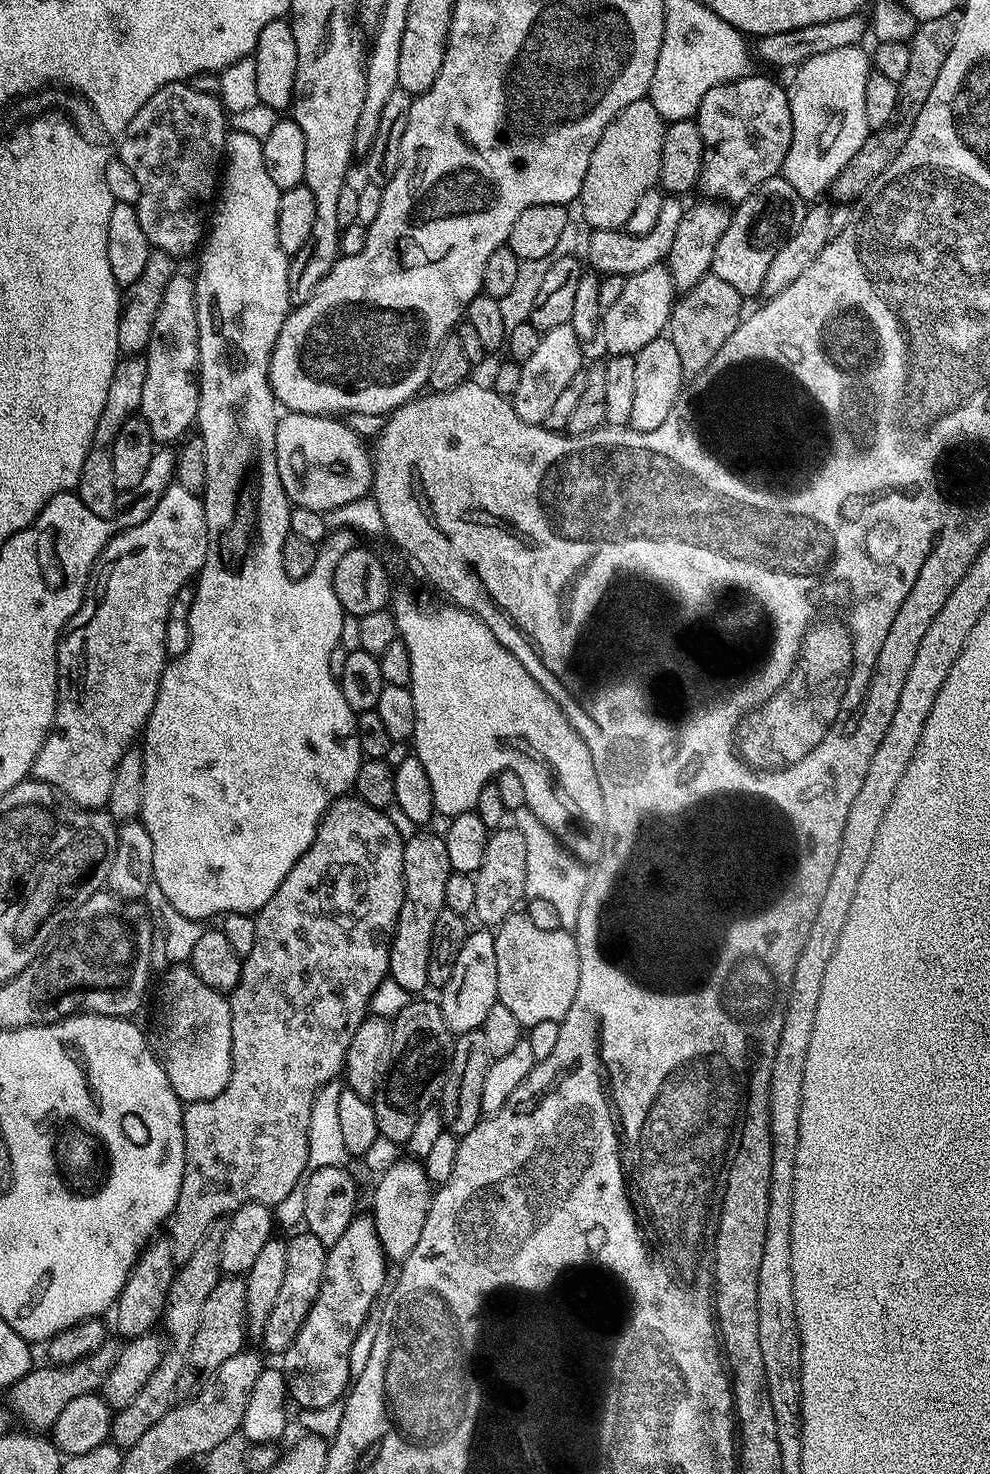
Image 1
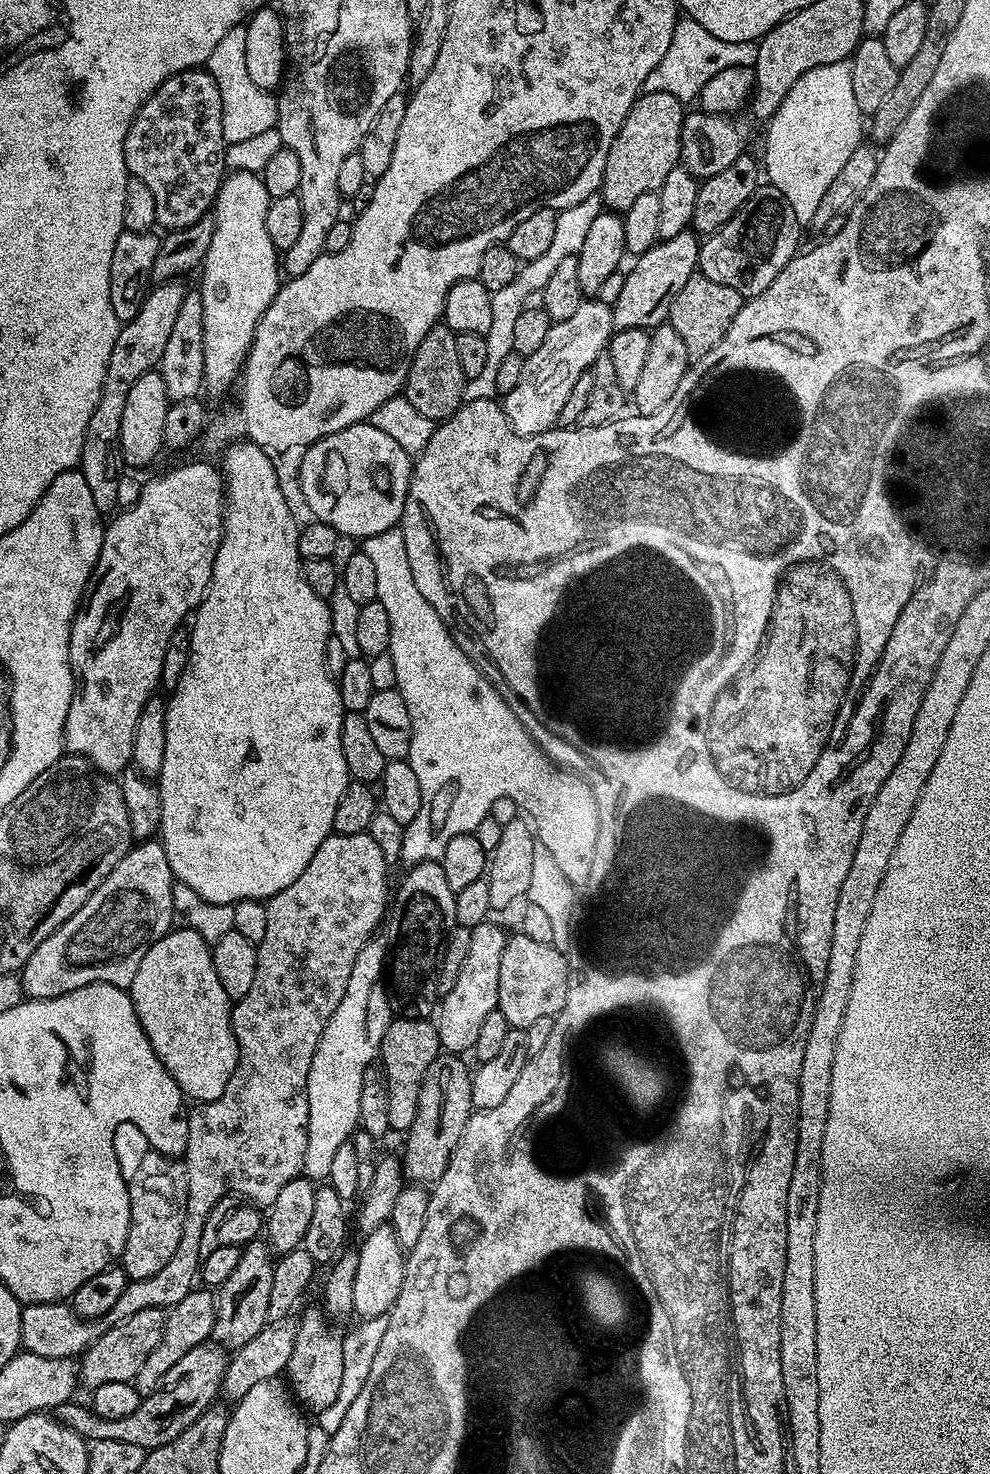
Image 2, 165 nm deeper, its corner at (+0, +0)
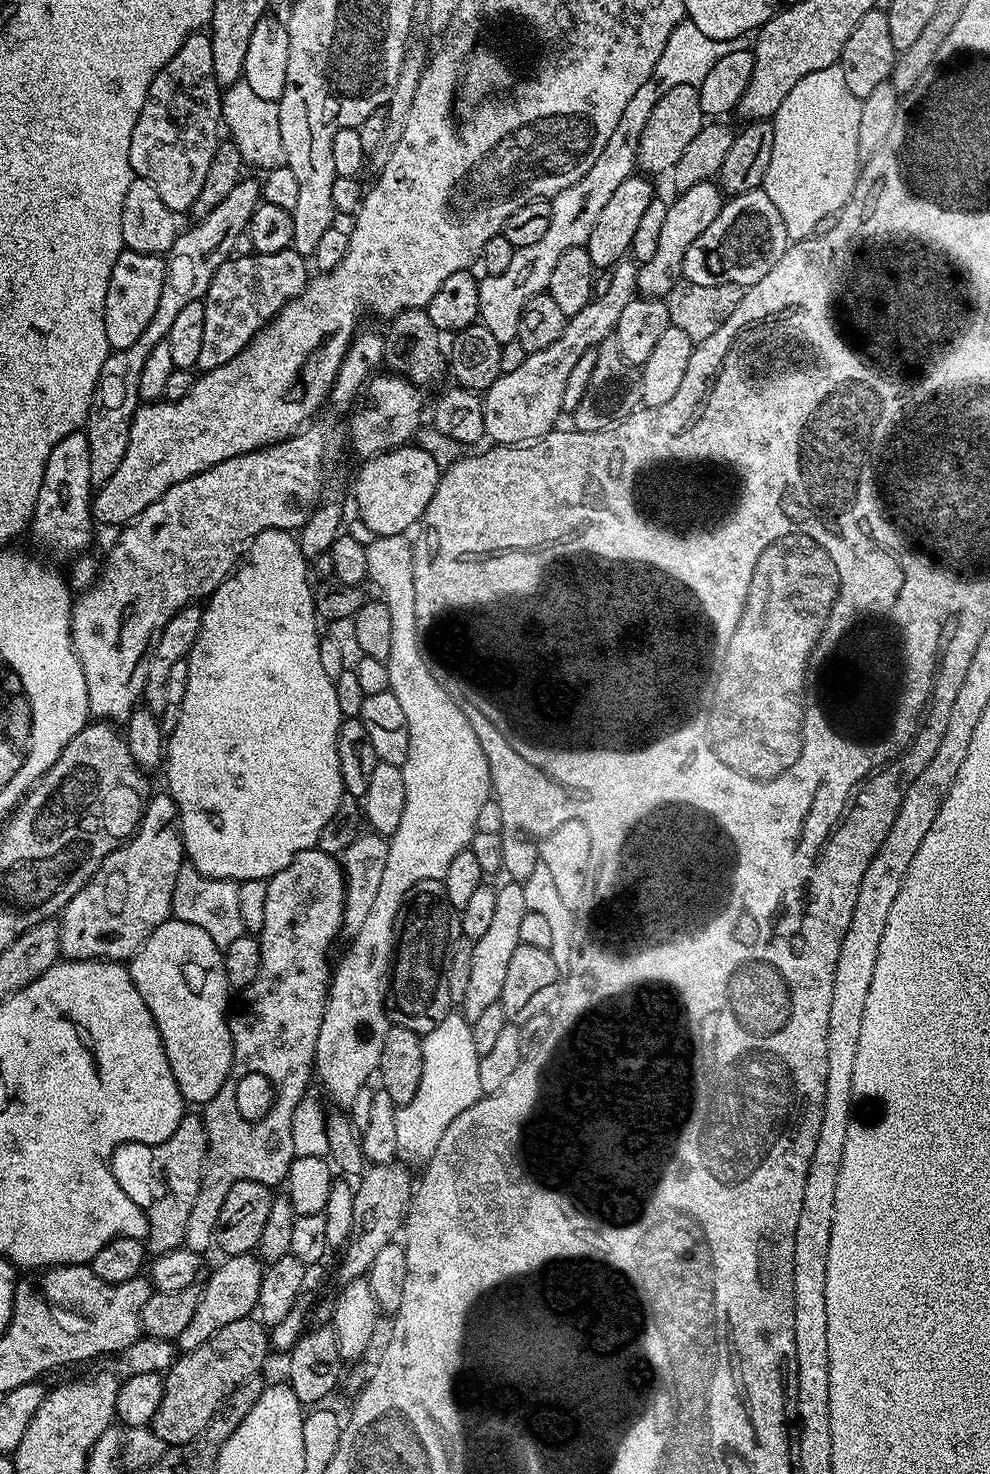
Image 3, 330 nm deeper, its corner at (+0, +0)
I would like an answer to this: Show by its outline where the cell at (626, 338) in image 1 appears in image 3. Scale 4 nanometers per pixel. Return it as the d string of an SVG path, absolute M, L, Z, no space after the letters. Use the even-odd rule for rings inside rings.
M712 180L698 182L690 188L683 189L679 195L676 201L673 199L669 203L666 210L666 219L662 225L654 255L637 267L636 291L641 296L668 297L670 290L674 290L674 286L682 279L682 262L686 258L686 250L690 250L690 245L708 229L710 222L718 218L718 214L724 209L726 203L725 193L719 183Z

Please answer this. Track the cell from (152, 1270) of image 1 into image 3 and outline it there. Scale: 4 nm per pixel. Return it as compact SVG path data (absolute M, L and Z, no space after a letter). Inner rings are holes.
M185 1114L178 1130L160 1144L129 1142L112 1151L110 1167L118 1186L122 1186L127 1196L144 1209L148 1219L146 1248L149 1253L161 1256L183 1245L186 1222L198 1198L207 1153L206 1126L199 1115L192 1114Z

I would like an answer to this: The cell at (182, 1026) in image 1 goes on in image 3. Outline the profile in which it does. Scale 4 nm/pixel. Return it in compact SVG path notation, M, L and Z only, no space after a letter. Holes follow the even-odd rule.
M169 918L146 938L127 965L150 1010L174 1074L189 1105L203 1106L232 1076L232 1030L224 954L202 926Z

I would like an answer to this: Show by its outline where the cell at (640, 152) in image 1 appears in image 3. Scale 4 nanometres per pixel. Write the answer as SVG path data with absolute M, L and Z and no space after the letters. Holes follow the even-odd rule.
M677 82L672 90L666 90L646 118L646 126L636 147L636 163L644 174L652 172L671 173L672 167L682 158L686 145L698 134L706 122L706 109L702 103L702 92L695 84Z

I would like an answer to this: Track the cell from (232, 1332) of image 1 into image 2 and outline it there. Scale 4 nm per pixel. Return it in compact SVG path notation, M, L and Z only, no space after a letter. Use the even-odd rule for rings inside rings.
M249 1239L240 1248L238 1266L230 1273L230 1278L215 1289L216 1317L211 1339L225 1350L235 1350L246 1346L254 1334L258 1334L270 1322L270 1290L274 1287L274 1253L267 1239Z

